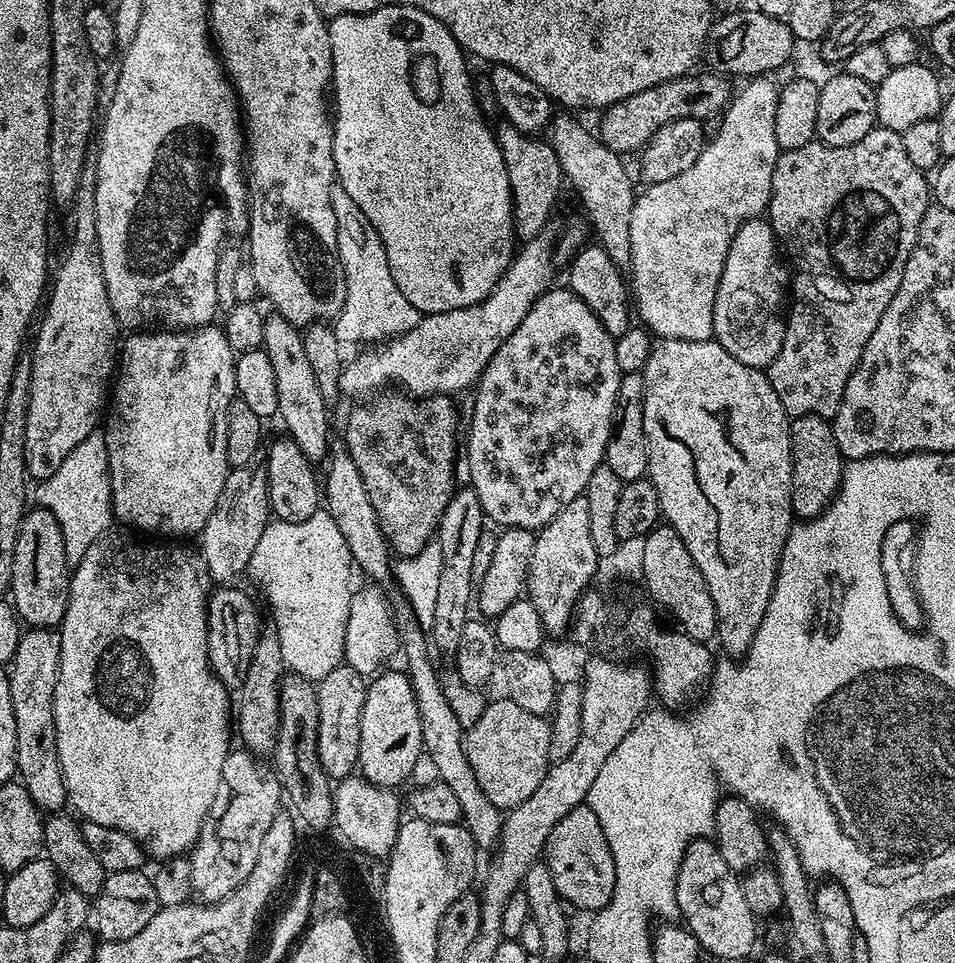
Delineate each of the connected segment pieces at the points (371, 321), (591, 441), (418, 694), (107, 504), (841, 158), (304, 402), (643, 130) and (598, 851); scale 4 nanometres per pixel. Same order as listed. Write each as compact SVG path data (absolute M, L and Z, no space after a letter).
M337 182L330 190L330 202L334 206L334 222L338 230L338 258L346 278L346 300L342 310L334 317L337 340L342 346L372 346L389 338L395 338L414 330L422 315L406 302L406 294L398 290L394 274L390 274L390 262L386 262L386 246L378 238L378 230L370 226L370 218L358 210L354 198L342 190Z
M568 286L556 288L549 287L530 306L526 318L522 318L518 330L502 342L502 346L490 358L486 370L474 384L473 416L468 428L468 476L470 486L478 494L478 502L482 502L482 510L489 521L492 520L504 528L530 528L539 530L562 510L574 498L584 495L584 487L590 482L590 474L598 470L598 466L604 463L604 451L608 445L608 439L612 433L612 418L616 415L616 395L620 385L621 371L618 366L618 354L616 353L616 337L607 332L606 327L596 317L594 310L590 308Z
M406 602L395 605L395 625L399 647L402 654L408 659L406 675L410 686L414 690L414 698L418 702L418 718L422 718L422 742L424 751L430 754L430 759L438 766L440 783L450 786L458 797L462 823L468 829L477 849L492 850L497 847L500 839L500 831L504 825L502 809L494 806L490 798L486 798L486 790L478 786L478 778L474 778L474 770L470 770L470 758L466 758L464 749L464 737L466 730L458 722L457 715L447 705L446 697L440 685L441 673L436 672L432 660L428 657L430 653L430 640L425 629L421 627L412 612L412 607Z
M92 431L88 437L74 446L66 454L65 461L54 470L54 474L41 479L35 485L34 500L39 507L50 510L50 514L58 518L58 526L62 528L66 562L70 566L82 562L82 554L86 554L86 550L90 550L94 541L109 531L114 524L112 487L104 432Z
M879 126L870 130L862 142L854 142L854 146L830 146L820 144L820 157L815 156L817 145L815 143L807 146L798 146L798 150L783 150L778 162L774 166L774 182L772 193L768 199L766 219L771 224L776 238L782 245L783 251L788 251L790 261L790 307L786 312L785 340L778 356L774 358L771 365L766 368L768 380L774 386L774 394L778 394L778 402L782 402L784 411L789 417L797 416L822 416L831 418L836 415L838 406L842 402L842 394L846 390L846 382L850 374L858 366L862 358L862 350L866 350L866 342L870 342L870 334L882 322L882 314L886 314L886 306L890 306L890 298L898 294L898 286L902 282L902 270L906 270L906 262L916 245L918 230L926 210L930 206L930 180L925 169L914 166L906 155L906 146L902 146L902 138L899 132Z
M269 313L264 319L263 349L273 363L274 379L278 382L278 420L284 423L287 439L293 440L313 462L323 461L329 455L328 448L328 412L330 406L318 390L318 381L314 379L313 369L305 353L303 333L281 315Z
M696 70L689 75L655 84L650 86L650 90L630 94L630 98L620 100L617 104L609 104L601 115L604 117L600 120L599 140L612 152L636 154L658 129L666 126L666 122L674 122L678 118L690 118L702 122L710 114L723 113L734 95L734 87L732 88L731 84L733 81L719 71L718 73L700 71Z
M587 803L570 810L570 814L550 830L542 860L550 870L550 878L554 878L554 890L558 890L560 898L574 902L581 913L595 914L612 901L616 885L614 858L606 834L602 834L602 822L598 822L598 814L594 814Z

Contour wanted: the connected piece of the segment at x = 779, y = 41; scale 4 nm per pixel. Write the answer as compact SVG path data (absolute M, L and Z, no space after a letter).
M733 10L721 15L713 23L710 36L714 44L716 40L716 56L724 63L723 71L733 77L744 76L743 78L776 74L772 72L778 71L791 58L792 47L797 47L798 44L792 36L787 19L755 10Z

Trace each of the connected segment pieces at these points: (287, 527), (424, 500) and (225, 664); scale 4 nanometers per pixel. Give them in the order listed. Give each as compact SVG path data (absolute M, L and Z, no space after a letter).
M326 510L310 514L306 522L282 522L273 519L262 530L254 554L250 554L247 575L264 591L268 604L272 607L271 623L282 642L282 662L293 676L318 682L330 674L344 661L344 643L346 642L347 618L350 617L350 602L354 591L352 584L354 565L350 546L338 530L338 522Z
M386 394L377 395L361 403L364 404L361 408L356 408L349 414L342 444L348 449L350 458L354 458L354 466L358 466L362 482L366 482L366 494L370 494L370 503L374 505L374 514L378 514L380 529L388 539L389 549L397 557L405 558L418 555L437 535L442 514L452 500L452 493L457 491L455 476L458 404L451 395L384 395Z
M236 586L217 587L208 597L208 661L212 673L229 690L242 686L242 678L246 678L246 670L250 670L250 658L254 658L254 646L262 631L255 602L242 589L232 587Z

